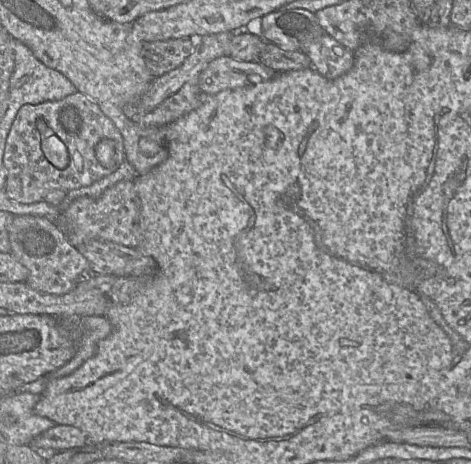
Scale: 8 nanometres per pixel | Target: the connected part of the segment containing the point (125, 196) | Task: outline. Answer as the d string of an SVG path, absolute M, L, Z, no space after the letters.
M134 180L120 181L98 197L80 197L67 205L53 220L72 243L96 239L137 249L142 237L139 229L140 201Z

